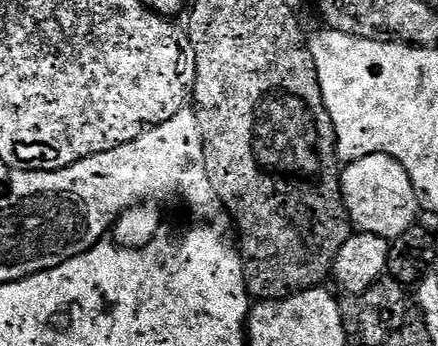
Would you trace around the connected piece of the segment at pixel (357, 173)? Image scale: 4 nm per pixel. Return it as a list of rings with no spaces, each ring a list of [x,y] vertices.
[[[383,153],[349,162],[341,170],[339,189],[347,216],[359,232],[377,234],[391,241],[409,232],[420,214],[418,195],[408,179],[408,173],[400,162]]]

